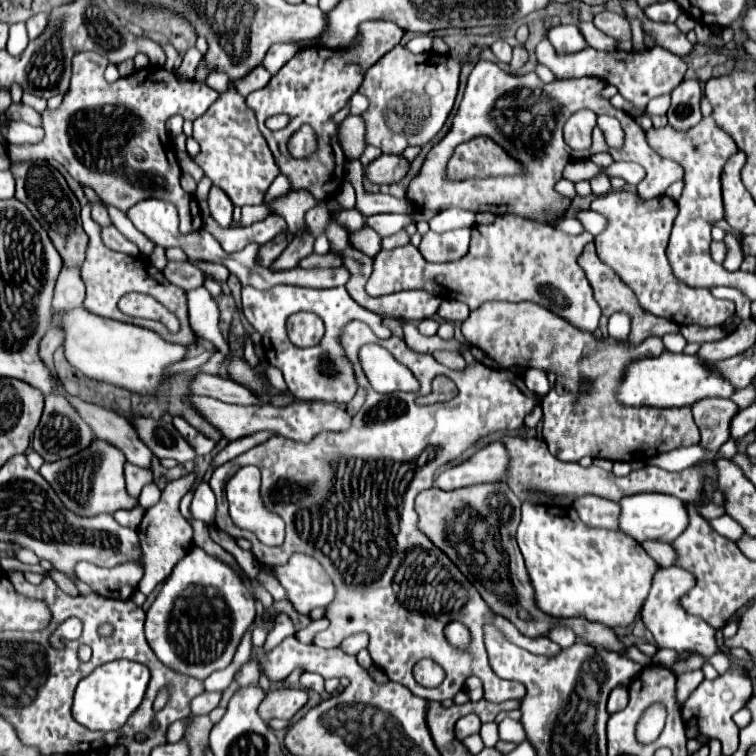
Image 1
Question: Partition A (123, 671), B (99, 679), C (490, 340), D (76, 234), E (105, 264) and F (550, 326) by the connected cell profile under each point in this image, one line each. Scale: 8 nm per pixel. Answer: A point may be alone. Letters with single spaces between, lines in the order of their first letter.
A B
C F
D
E

